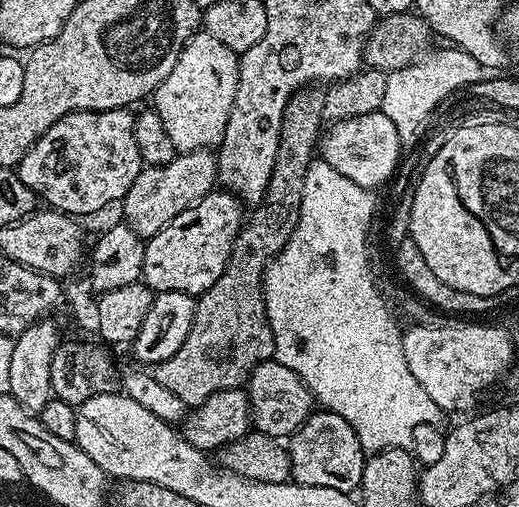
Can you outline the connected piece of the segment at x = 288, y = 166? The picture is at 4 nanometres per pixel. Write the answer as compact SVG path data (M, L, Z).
M308 85L288 100L280 120L279 146L276 147L275 162L271 170L271 178L267 182L265 197L248 213L247 219L237 231L231 254L227 258L227 266L223 274L208 290L196 297L195 322L191 322L191 330L183 346L171 358L159 362L151 372L155 382L165 389L171 390L175 398L179 398L186 406L196 406L207 402L211 394L219 390L242 387L248 381L249 372L255 370L264 360L274 359L273 331L265 313L265 268L269 261L287 246L295 226L299 222L299 210L303 202L303 178L307 176L307 166L315 158L323 125L325 88L320 85Z

